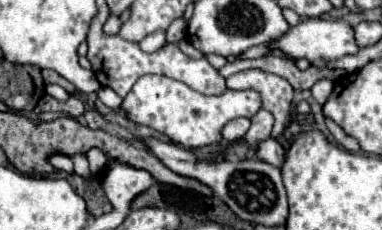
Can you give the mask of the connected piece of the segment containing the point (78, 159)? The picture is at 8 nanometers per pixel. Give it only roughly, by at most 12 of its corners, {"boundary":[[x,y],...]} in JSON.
{"boundary":[[74,154],[74,172],[90,178],[86,154]]}

